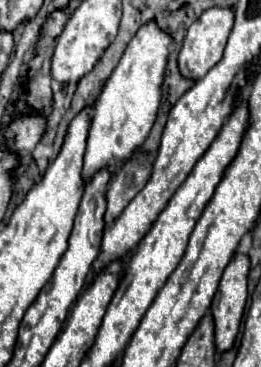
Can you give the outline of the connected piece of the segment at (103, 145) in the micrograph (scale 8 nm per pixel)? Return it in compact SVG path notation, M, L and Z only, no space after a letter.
M150 20L144 26L140 26L136 36L126 46L124 56L120 58L118 66L106 80L104 90L98 102L94 104L92 126L88 134L88 146L82 170L86 182L106 166L112 172L116 172L116 168L122 162L126 162L132 156L132 152L140 148L146 136L150 134L150 128L156 120L156 112L162 100L162 76L166 74L170 44L172 44L172 34L162 30L156 24L156 20Z

